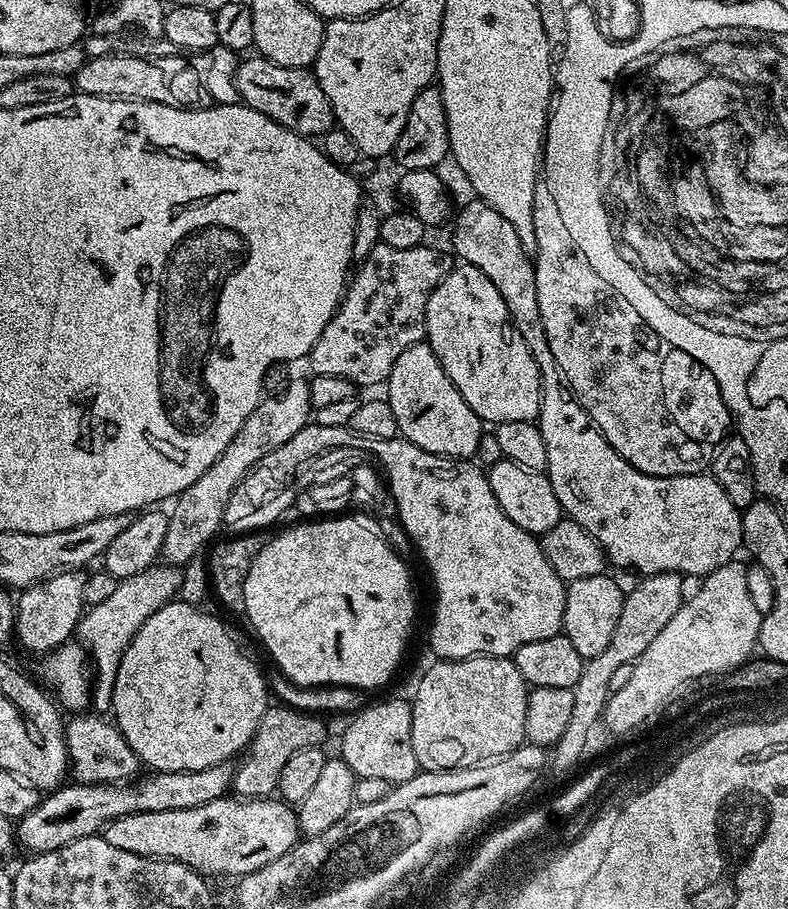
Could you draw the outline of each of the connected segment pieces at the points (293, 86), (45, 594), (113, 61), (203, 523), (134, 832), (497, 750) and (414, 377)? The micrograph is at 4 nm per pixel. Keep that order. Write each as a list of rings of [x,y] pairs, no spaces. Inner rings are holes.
[[[252,54],[244,59],[236,66],[236,85],[241,101],[249,108],[266,114],[266,118],[300,136],[320,138],[331,130],[334,126],[332,107],[326,94],[322,94],[322,86],[318,86],[315,71],[278,66],[259,54]]]
[[[65,570],[49,576],[38,584],[31,584],[19,593],[15,601],[15,639],[24,648],[44,648],[51,650],[57,644],[67,644],[73,639],[76,625],[86,611],[82,598],[85,573],[80,570]]]
[[[113,50],[105,56],[85,59],[82,70],[78,70],[74,77],[75,91],[115,96],[121,100],[149,100],[177,108],[206,108],[212,104],[210,94],[206,94],[206,86],[198,82],[198,74],[194,74],[191,66],[167,72],[162,65],[144,56],[119,56],[118,52]]]
[[[304,378],[290,381],[277,396],[268,394],[261,399],[259,406],[250,414],[250,418],[242,422],[242,430],[234,434],[234,442],[230,442],[230,446],[222,450],[218,462],[214,462],[214,466],[210,466],[210,470],[206,470],[206,474],[202,474],[202,478],[194,482],[194,486],[190,486],[175,497],[171,505],[172,512],[167,513],[168,529],[162,553],[163,559],[169,565],[188,564],[197,559],[213,543],[217,535],[215,532],[221,531],[224,523],[226,502],[230,502],[230,494],[234,494],[238,482],[242,482],[242,478],[246,478],[248,471],[258,462],[262,462],[266,454],[290,442],[290,438],[298,434],[298,430],[302,430],[309,424],[313,412],[308,380]]]
[[[221,798],[214,802],[206,802],[206,806],[194,806],[186,810],[158,810],[157,812],[139,812],[138,814],[126,814],[122,818],[114,818],[109,820],[102,829],[102,835],[106,842],[110,842],[110,846],[115,846],[118,850],[130,850],[130,854],[138,854],[139,856],[155,856],[158,860],[177,860],[182,862],[188,868],[193,868],[195,872],[199,872],[205,878],[213,878],[212,876],[233,876],[239,878],[250,874],[254,870],[258,870],[262,866],[266,866],[270,862],[274,862],[274,858],[282,858],[282,854],[286,854],[301,839],[300,824],[296,821],[296,812],[293,805],[279,798]]]
[[[471,656],[465,660],[436,660],[432,662],[432,665],[421,674],[420,681],[416,684],[416,693],[410,696],[412,741],[414,742],[417,765],[426,772],[444,772],[447,768],[475,768],[485,762],[495,761],[508,752],[513,752],[526,740],[524,731],[526,730],[526,706],[528,705],[529,691],[529,684],[524,681],[522,674],[518,674],[515,659],[506,656]]]
[[[426,342],[402,350],[394,370],[390,370],[386,381],[386,399],[400,427],[399,435],[414,446],[430,454],[450,456],[453,460],[475,457],[482,435],[482,421],[462,398],[462,394],[450,382],[442,362]]]

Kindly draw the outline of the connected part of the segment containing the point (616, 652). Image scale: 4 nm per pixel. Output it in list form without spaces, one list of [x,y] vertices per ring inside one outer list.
[[[663,572],[645,576],[638,580],[634,589],[629,589],[625,595],[622,612],[610,638],[610,645],[600,655],[585,661],[582,675],[572,689],[572,704],[570,720],[566,724],[562,738],[555,744],[564,744],[564,740],[590,740],[594,724],[601,721],[607,708],[611,692],[609,690],[611,675],[626,664],[635,663],[638,657],[646,652],[650,643],[658,638],[658,633],[670,622],[681,608],[685,598],[684,578],[680,573]]]

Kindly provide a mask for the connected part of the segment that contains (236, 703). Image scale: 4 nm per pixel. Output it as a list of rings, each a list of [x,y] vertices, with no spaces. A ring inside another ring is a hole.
[[[173,602],[162,606],[134,634],[122,662],[118,678],[114,678],[111,715],[116,728],[126,738],[130,750],[152,772],[189,772],[206,770],[206,766],[229,763],[232,755],[243,753],[252,743],[252,735],[262,722],[262,714],[270,707],[268,688],[260,668],[236,645],[228,628],[216,616],[200,612],[197,605]],[[156,704],[156,720],[146,722],[148,706]]]

